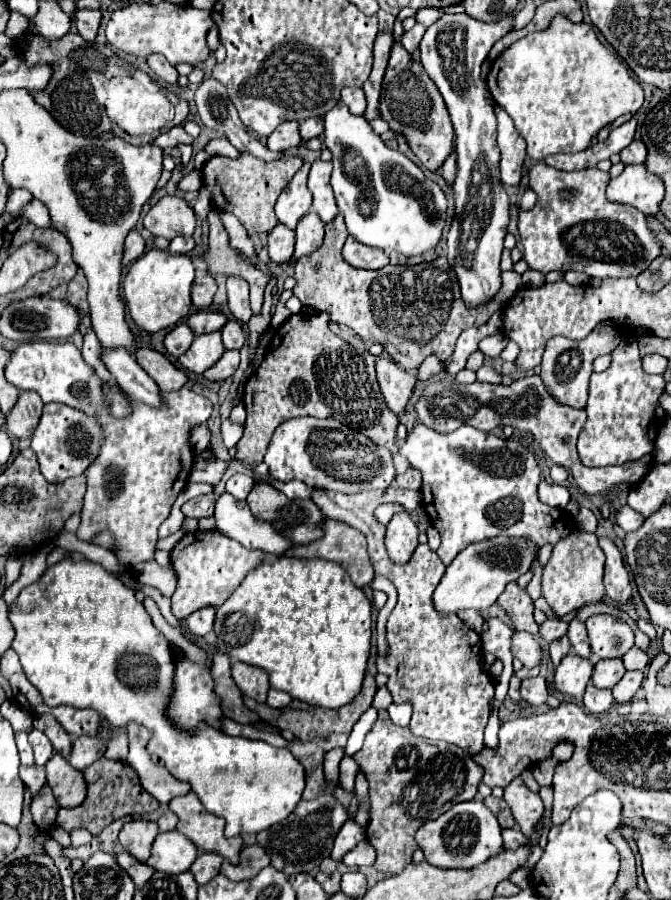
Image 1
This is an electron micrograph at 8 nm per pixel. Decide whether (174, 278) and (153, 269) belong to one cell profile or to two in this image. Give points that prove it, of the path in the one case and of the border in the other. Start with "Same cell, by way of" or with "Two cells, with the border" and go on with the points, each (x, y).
Same cell, by way of (163, 278)

